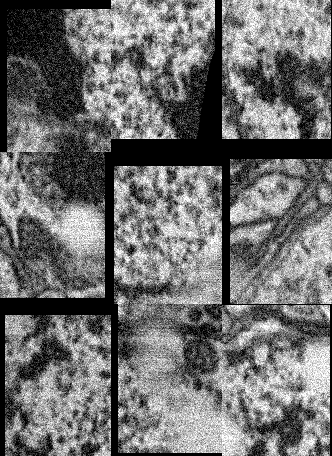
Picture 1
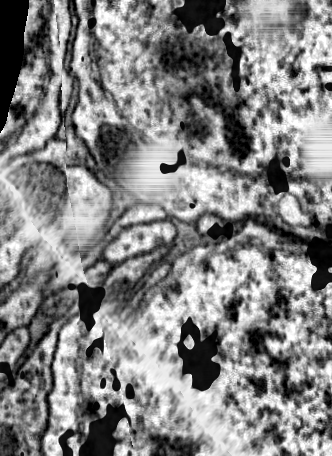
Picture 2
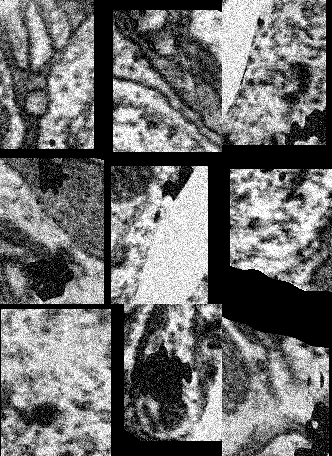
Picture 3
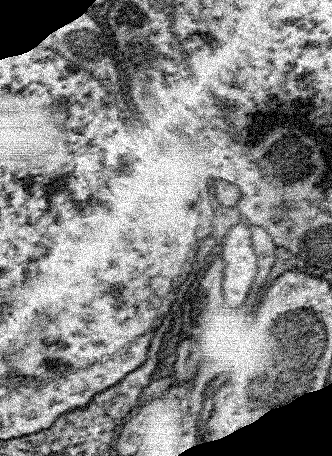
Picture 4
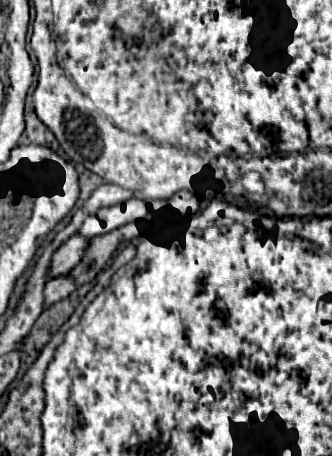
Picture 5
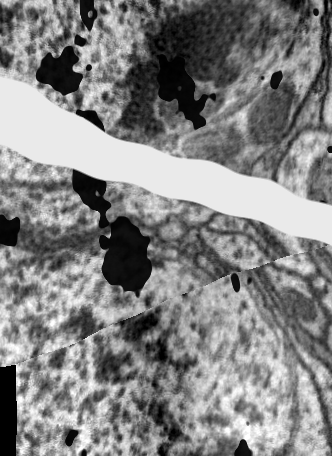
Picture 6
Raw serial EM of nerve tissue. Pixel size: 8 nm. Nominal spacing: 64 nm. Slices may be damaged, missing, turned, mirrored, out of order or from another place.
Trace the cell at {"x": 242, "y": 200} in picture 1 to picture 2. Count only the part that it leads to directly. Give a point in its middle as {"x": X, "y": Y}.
{"x": 140, "y": 240}

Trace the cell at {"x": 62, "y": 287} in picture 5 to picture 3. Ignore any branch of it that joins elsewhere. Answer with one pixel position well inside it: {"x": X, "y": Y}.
{"x": 17, "y": 282}

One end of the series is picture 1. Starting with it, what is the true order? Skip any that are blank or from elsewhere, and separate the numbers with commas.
1, 6, 4, 2, 5, 3

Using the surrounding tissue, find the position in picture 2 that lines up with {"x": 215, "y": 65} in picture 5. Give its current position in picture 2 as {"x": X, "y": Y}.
{"x": 257, "y": 87}

